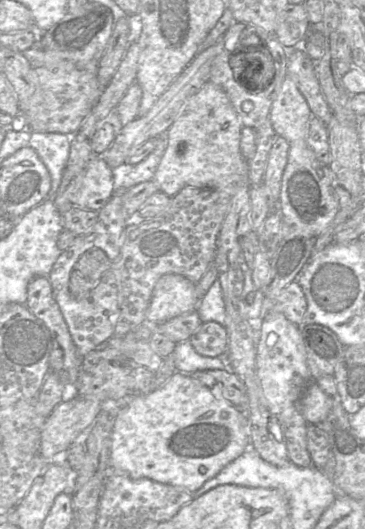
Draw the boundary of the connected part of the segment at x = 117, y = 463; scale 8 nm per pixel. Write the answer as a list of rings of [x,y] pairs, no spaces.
[[[175,372],[161,387],[148,393],[137,393],[135,398],[115,417],[110,450],[110,469],[132,479],[149,478],[194,493],[207,480],[250,448],[248,416],[227,403],[191,377]]]

